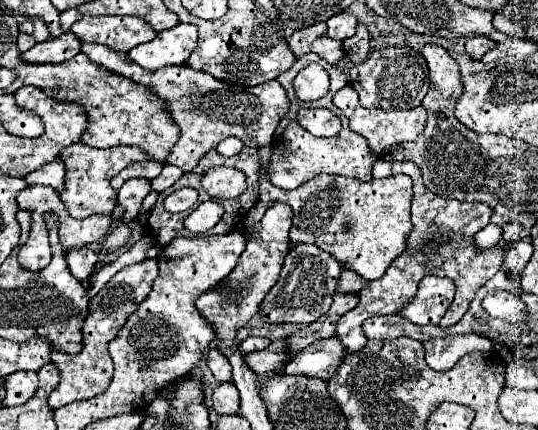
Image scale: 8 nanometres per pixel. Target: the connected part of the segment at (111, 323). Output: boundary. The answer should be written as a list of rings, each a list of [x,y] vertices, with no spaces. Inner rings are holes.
[[[144,260],[140,264],[126,266],[110,278],[110,282],[96,294],[96,298],[90,300],[88,316],[86,316],[86,322],[82,328],[84,330],[82,354],[70,356],[64,352],[54,352],[50,356],[52,362],[58,366],[60,376],[62,376],[60,386],[48,398],[50,408],[60,408],[60,406],[70,404],[70,402],[94,398],[108,388],[112,372],[114,372],[114,364],[112,364],[110,354],[108,354],[108,344],[120,332],[122,324],[126,324],[126,316],[136,312],[138,304],[150,294],[152,282],[156,276],[158,276],[158,262],[156,260]]]

